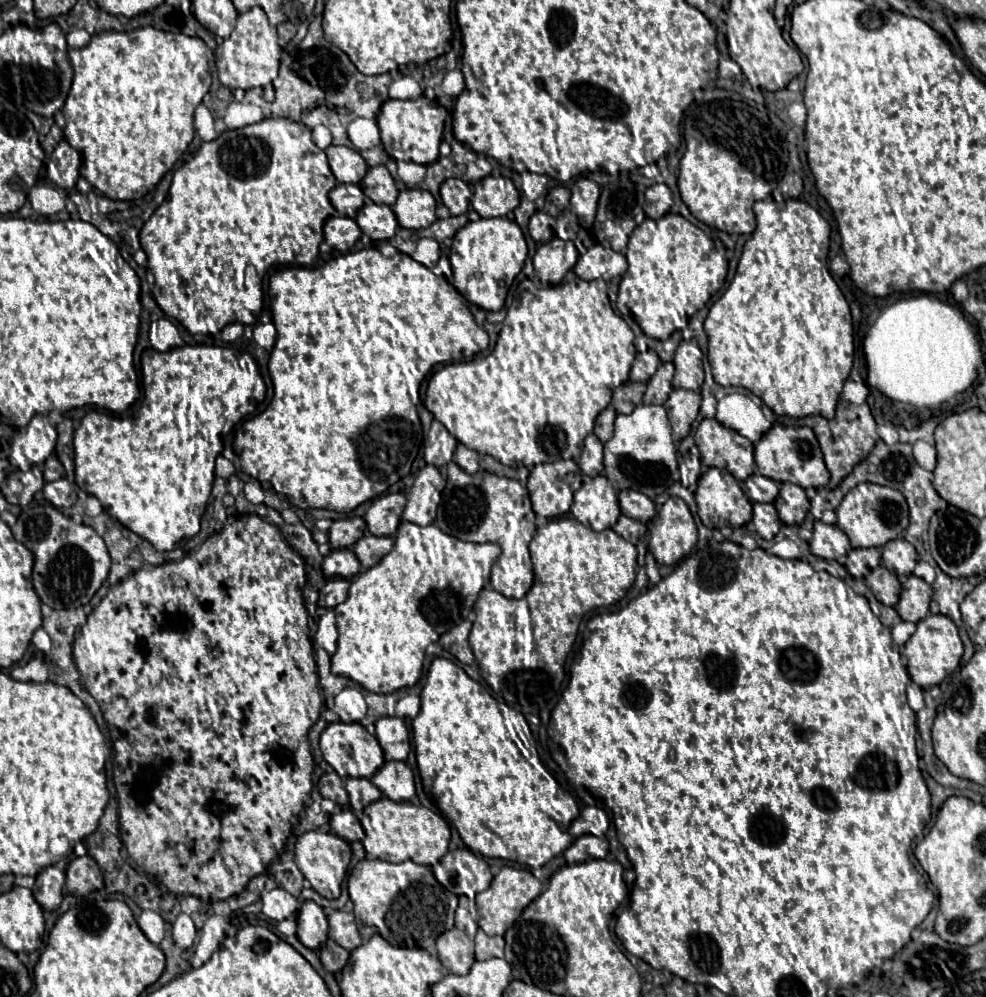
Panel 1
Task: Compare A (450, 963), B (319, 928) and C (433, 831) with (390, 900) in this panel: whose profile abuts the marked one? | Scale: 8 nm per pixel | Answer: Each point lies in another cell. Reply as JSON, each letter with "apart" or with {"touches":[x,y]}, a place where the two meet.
{"A":{"touches":[438,936]},"B":"apart","C":{"touches":[399,861]}}

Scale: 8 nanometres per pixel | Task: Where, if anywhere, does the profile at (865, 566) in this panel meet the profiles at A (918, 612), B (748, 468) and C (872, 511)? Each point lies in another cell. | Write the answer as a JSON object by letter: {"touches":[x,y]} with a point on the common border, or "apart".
{"A":"apart","B":"apart","C":{"touches":[867,547]}}

